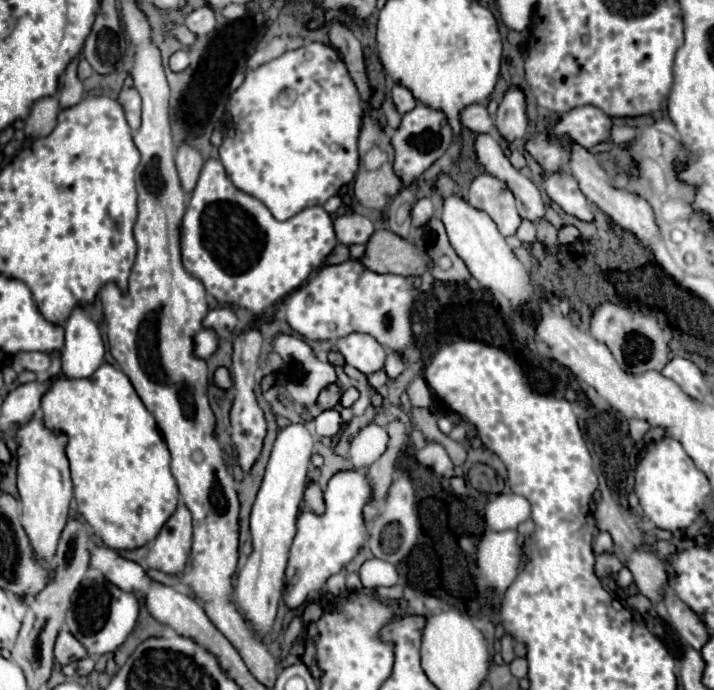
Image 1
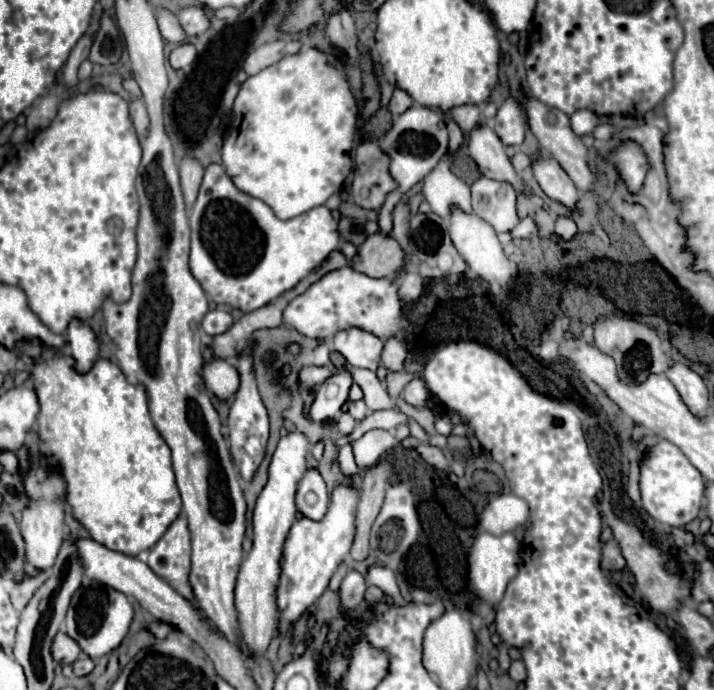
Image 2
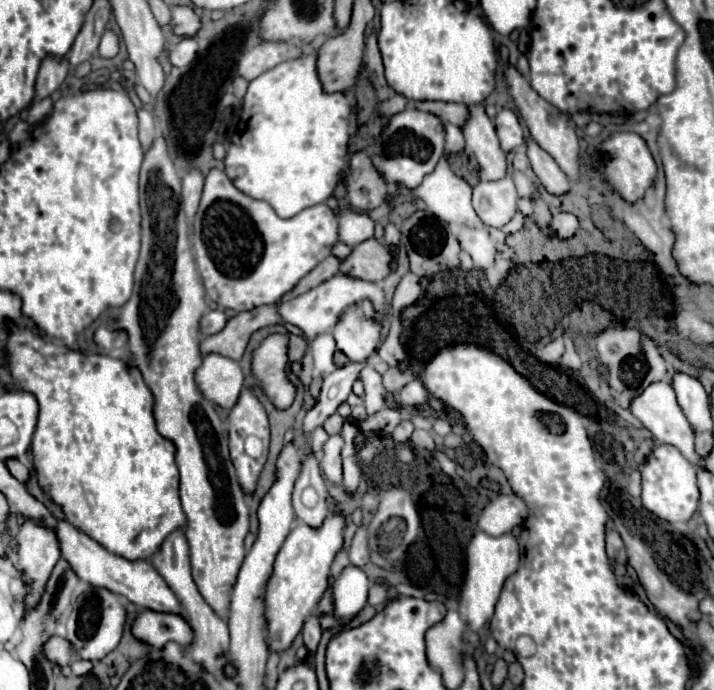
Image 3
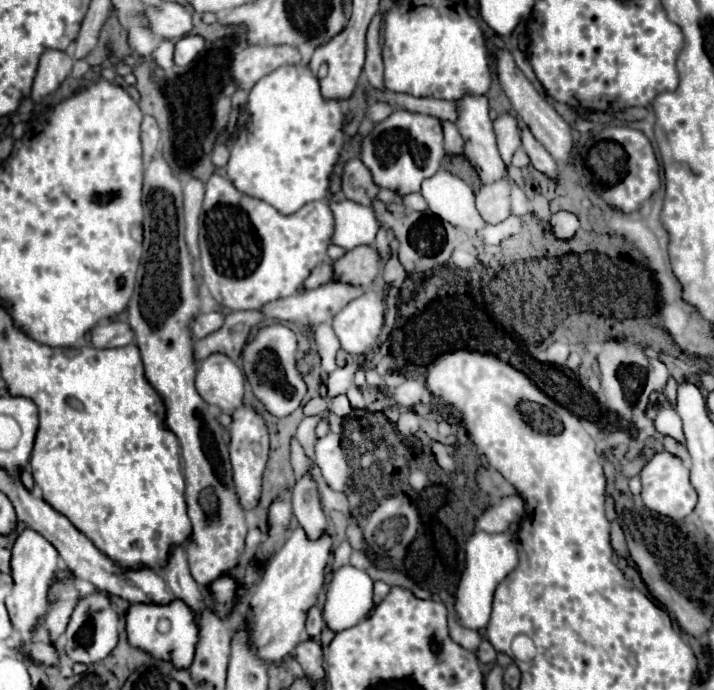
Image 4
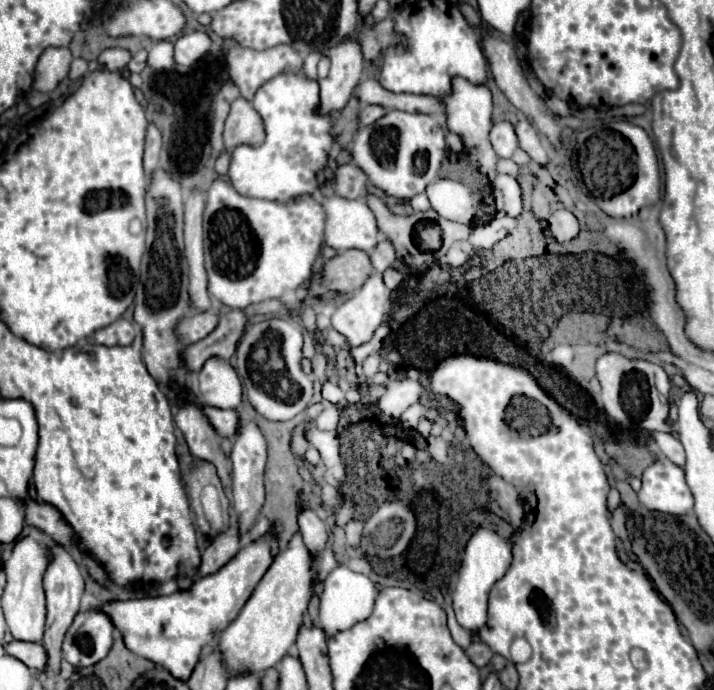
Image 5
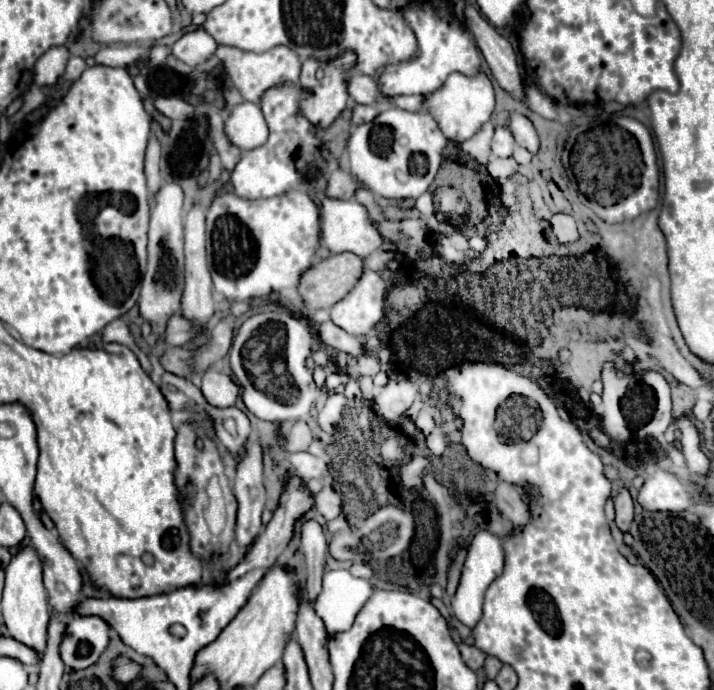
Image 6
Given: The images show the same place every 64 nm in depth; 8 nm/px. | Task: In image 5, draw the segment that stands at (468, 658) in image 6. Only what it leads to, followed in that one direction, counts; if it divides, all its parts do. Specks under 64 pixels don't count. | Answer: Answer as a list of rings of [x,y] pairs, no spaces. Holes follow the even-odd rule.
[[[472,642],[472,644],[466,648],[466,654],[468,654],[468,658],[470,658],[476,666],[486,666],[486,664],[488,664],[488,658],[494,656],[494,652],[492,652],[484,642]]]

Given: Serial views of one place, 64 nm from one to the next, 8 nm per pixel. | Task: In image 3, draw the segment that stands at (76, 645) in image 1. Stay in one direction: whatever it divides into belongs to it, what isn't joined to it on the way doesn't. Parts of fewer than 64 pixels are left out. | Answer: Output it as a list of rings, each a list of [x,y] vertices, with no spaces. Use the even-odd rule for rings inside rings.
[[[52,636],[48,640],[48,644],[44,646],[44,652],[46,652],[46,656],[48,656],[50,662],[56,662],[60,666],[70,664],[70,660],[74,656],[72,644],[68,644],[68,640],[62,638],[62,636]]]

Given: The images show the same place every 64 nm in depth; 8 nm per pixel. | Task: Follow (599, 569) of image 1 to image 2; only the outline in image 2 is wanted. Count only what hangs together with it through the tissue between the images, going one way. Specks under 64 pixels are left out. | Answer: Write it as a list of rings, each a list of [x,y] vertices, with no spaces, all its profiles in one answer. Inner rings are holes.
[[[608,540],[604,546],[602,546],[602,568],[604,572],[618,572],[618,570],[624,570],[626,562],[616,546],[614,540]]]

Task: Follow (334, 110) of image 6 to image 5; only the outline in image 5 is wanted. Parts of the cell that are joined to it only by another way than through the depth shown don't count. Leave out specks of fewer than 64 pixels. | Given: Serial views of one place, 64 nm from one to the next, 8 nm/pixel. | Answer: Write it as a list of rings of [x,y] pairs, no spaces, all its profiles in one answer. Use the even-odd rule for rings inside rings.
[[[348,38],[324,52],[312,52],[306,60],[304,60],[304,74],[308,78],[314,78],[320,84],[320,112],[332,112],[332,110],[342,110],[346,106],[346,102],[350,100],[350,96],[354,94],[354,88],[358,86],[360,78],[364,72],[364,54],[362,54],[362,46],[358,40]],[[322,56],[328,56],[332,66],[330,66],[330,74],[324,80],[316,80],[316,64]]]

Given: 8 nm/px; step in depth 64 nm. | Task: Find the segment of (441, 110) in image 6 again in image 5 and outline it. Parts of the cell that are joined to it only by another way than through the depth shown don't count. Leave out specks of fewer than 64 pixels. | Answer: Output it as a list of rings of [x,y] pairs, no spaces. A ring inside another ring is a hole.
[[[454,78],[452,82],[452,94],[448,98],[444,98],[446,102],[446,128],[456,132],[470,156],[470,162],[474,162],[474,166],[492,182],[496,178],[496,164],[498,164],[498,156],[490,144],[490,128],[492,128],[492,94],[488,90],[488,86],[472,86],[468,80],[462,78]]]

